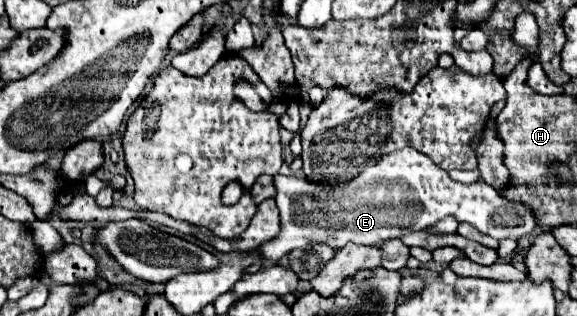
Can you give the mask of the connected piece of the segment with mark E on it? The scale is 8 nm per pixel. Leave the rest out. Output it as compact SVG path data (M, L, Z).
M403 148L397 152L385 154L381 160L377 160L365 172L361 172L355 180L345 182L345 184L325 186L325 184L315 184L305 176L297 178L297 176L281 176L281 174L273 176L273 184L277 188L275 200L277 200L277 206L281 212L281 232L275 240L257 248L257 254L263 254L263 256L271 258L273 262L277 262L281 256L289 254L295 248L305 250L313 244L327 244L333 250L343 248L347 242L377 246L389 238L399 238L407 232L433 228L441 218L445 218L449 214L453 214L459 222L469 222L479 232L489 234L497 240L505 240L505 238L517 240L537 228L531 212L523 204L507 200L505 196L497 194L483 180L469 184L469 186L451 180L443 168L435 166L433 160L429 160L419 150L413 150L413 148Z

